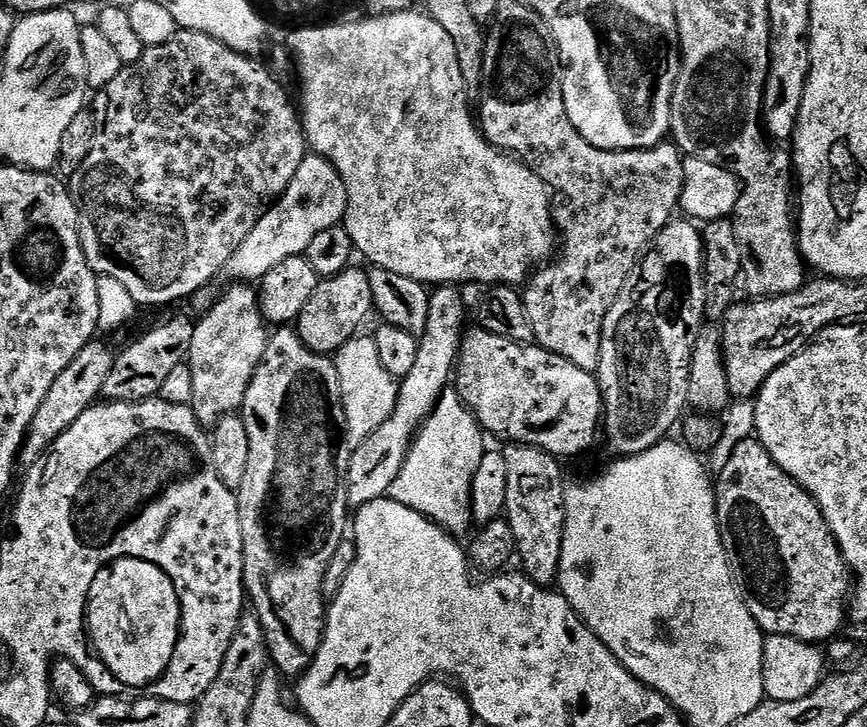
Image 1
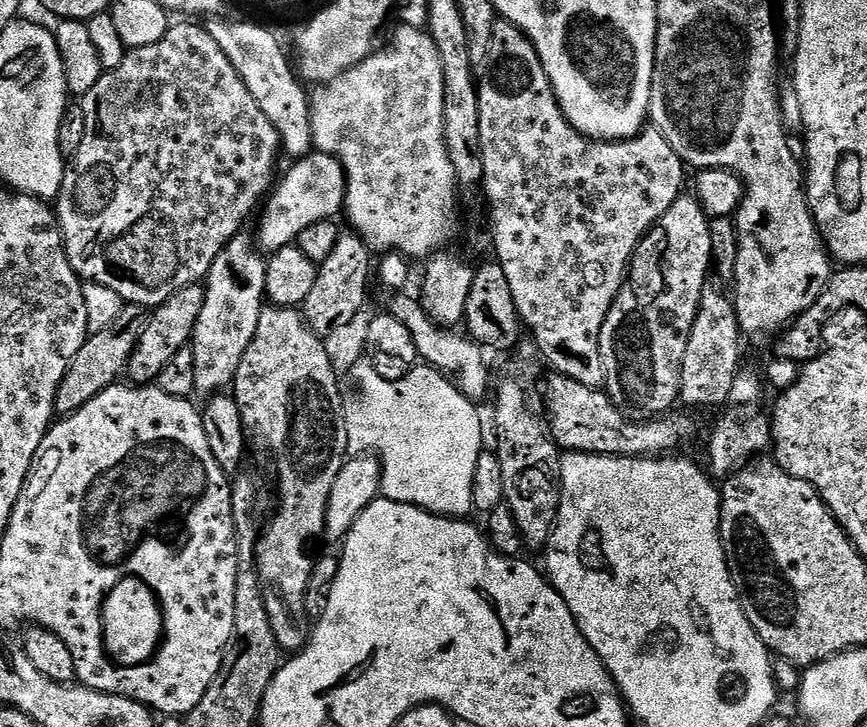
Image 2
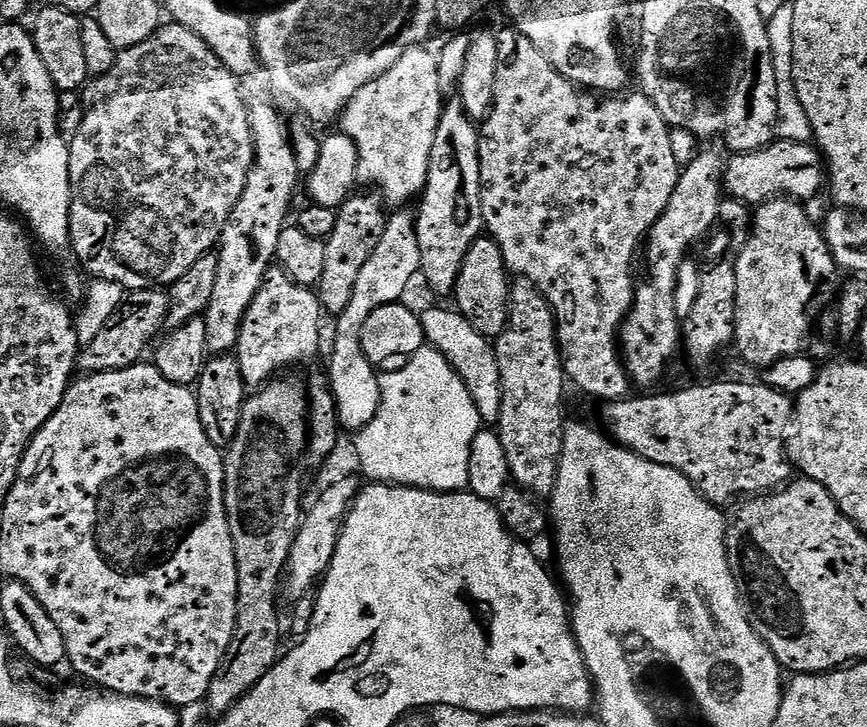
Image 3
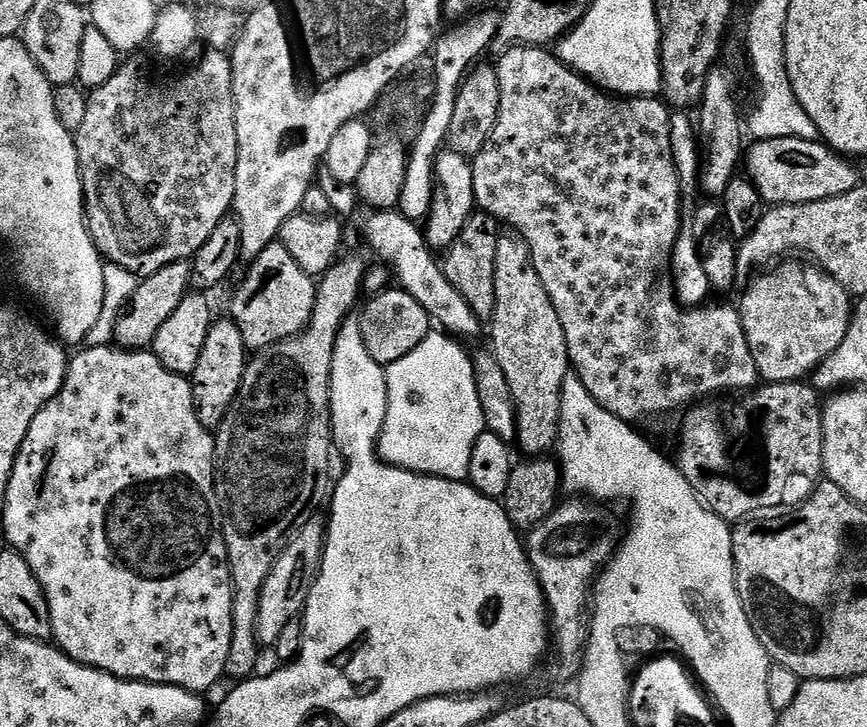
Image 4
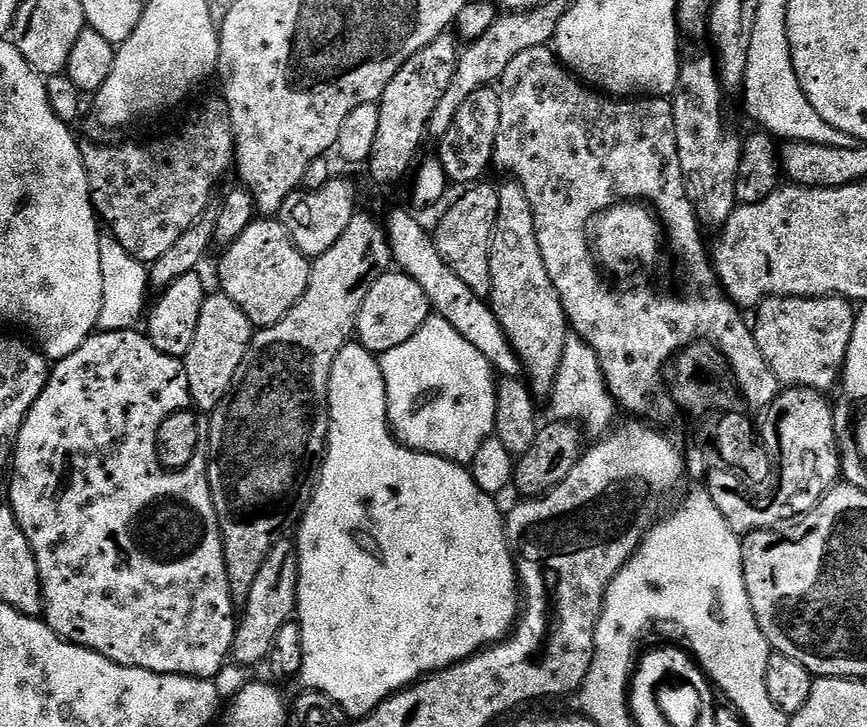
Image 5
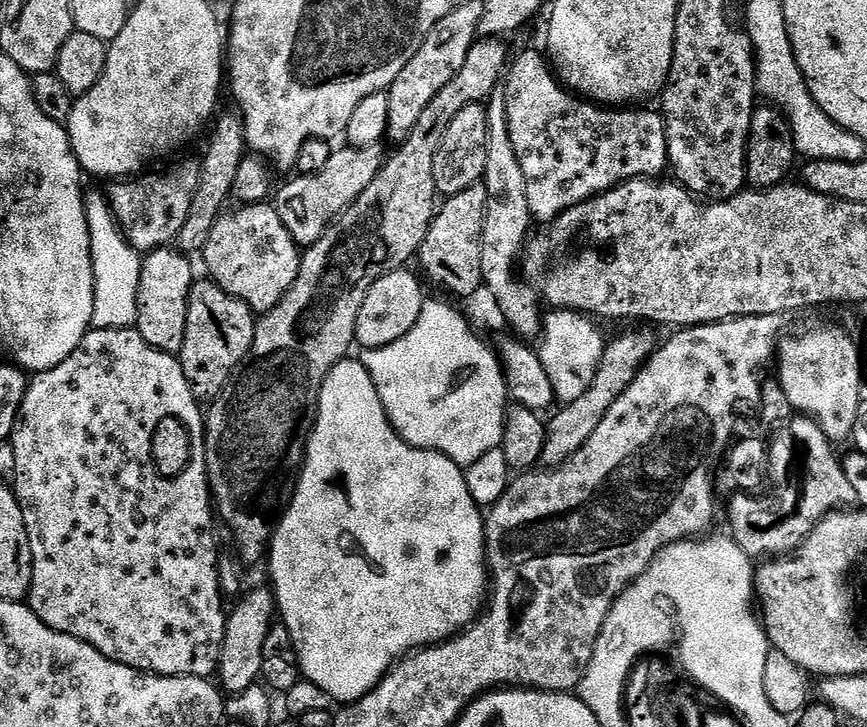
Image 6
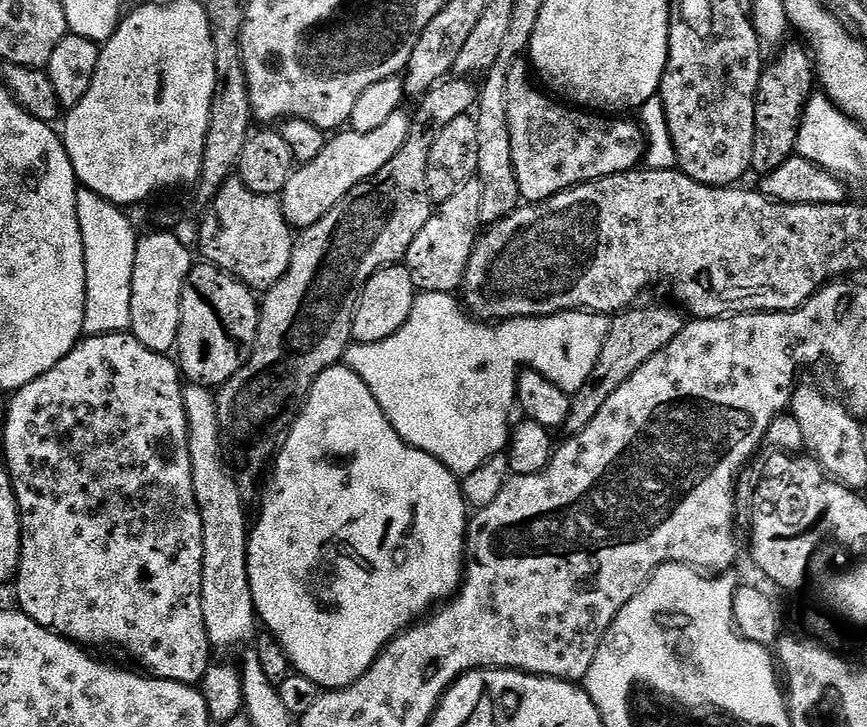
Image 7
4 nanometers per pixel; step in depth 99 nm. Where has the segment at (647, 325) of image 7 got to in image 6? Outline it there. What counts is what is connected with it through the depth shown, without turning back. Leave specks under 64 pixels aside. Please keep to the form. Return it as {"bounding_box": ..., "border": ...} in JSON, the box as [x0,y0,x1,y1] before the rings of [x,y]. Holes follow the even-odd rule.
{"bounding_box":[539,326,658,470],"border":[[[628,326],[625,332],[620,332],[616,337],[609,339],[604,346],[604,353],[600,359],[598,370],[594,374],[594,382],[580,398],[574,398],[574,402],[557,407],[551,413],[552,421],[546,424],[546,440],[542,446],[539,467],[547,470],[557,468],[565,464],[580,447],[587,442],[590,434],[598,430],[602,418],[622,398],[622,394],[634,382],[634,378],[640,373],[641,368],[648,363],[648,357],[655,354],[658,347],[658,339],[648,326]]]}

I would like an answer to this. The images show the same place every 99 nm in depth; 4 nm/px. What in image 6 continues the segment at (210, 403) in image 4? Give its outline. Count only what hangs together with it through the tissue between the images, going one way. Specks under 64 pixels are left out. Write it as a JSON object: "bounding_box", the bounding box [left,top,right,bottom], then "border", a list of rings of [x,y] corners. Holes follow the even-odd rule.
{"bounding_box":[178,279,257,402],"border":[[[197,279],[188,295],[186,338],[178,359],[190,382],[190,390],[201,402],[215,401],[232,373],[249,359],[256,333],[257,317],[238,298],[226,294],[211,279]]]}

